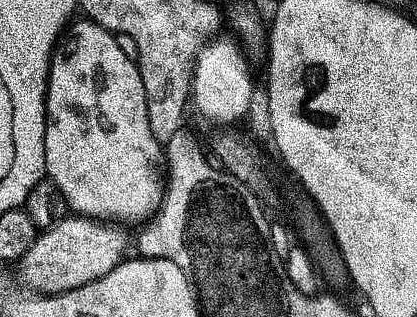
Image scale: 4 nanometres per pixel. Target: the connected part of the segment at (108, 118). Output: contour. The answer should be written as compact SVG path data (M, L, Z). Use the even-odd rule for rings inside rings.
M90 19L76 20L74 24L68 28L65 36L62 38L61 44L55 50L55 56L51 58L51 78L47 84L47 134L45 135L45 163L47 164L46 176L61 191L61 195L66 199L68 206L78 216L89 217L92 219L102 219L107 223L123 223L119 221L143 221L146 217L154 218L157 210L164 203L159 199L159 188L165 185L165 177L159 172L163 169L163 158L165 157L164 146L155 149L159 140L153 135L153 131L149 127L149 111L143 113L143 107L147 104L147 96L145 95L145 83L143 76L139 74L139 66L136 58L131 57L125 50L119 46L120 38L109 30L103 29ZM117 93L127 93L127 97L123 97L123 105L115 105L115 109L111 109L111 98Z

